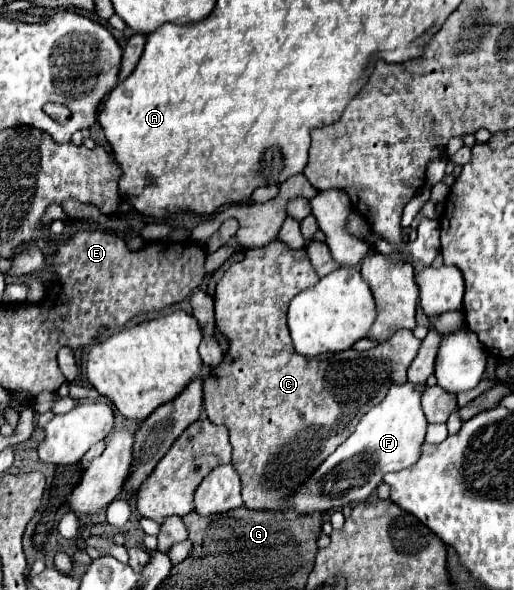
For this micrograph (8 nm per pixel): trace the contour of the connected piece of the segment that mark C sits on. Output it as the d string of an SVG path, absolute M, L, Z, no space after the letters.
M279 239L249 249L245 259L233 263L217 285L215 323L217 331L227 337L229 349L223 361L201 379L203 403L213 425L225 425L233 445L233 467L241 477L243 503L249 509L279 509L287 497L303 485L357 427L359 419L373 409L385 395L387 387L407 381L407 367L415 359L421 341L409 329L399 329L391 339L369 351L341 351L331 359L309 359L293 351L287 329L287 307L291 299L319 281L307 251L289 249Z

